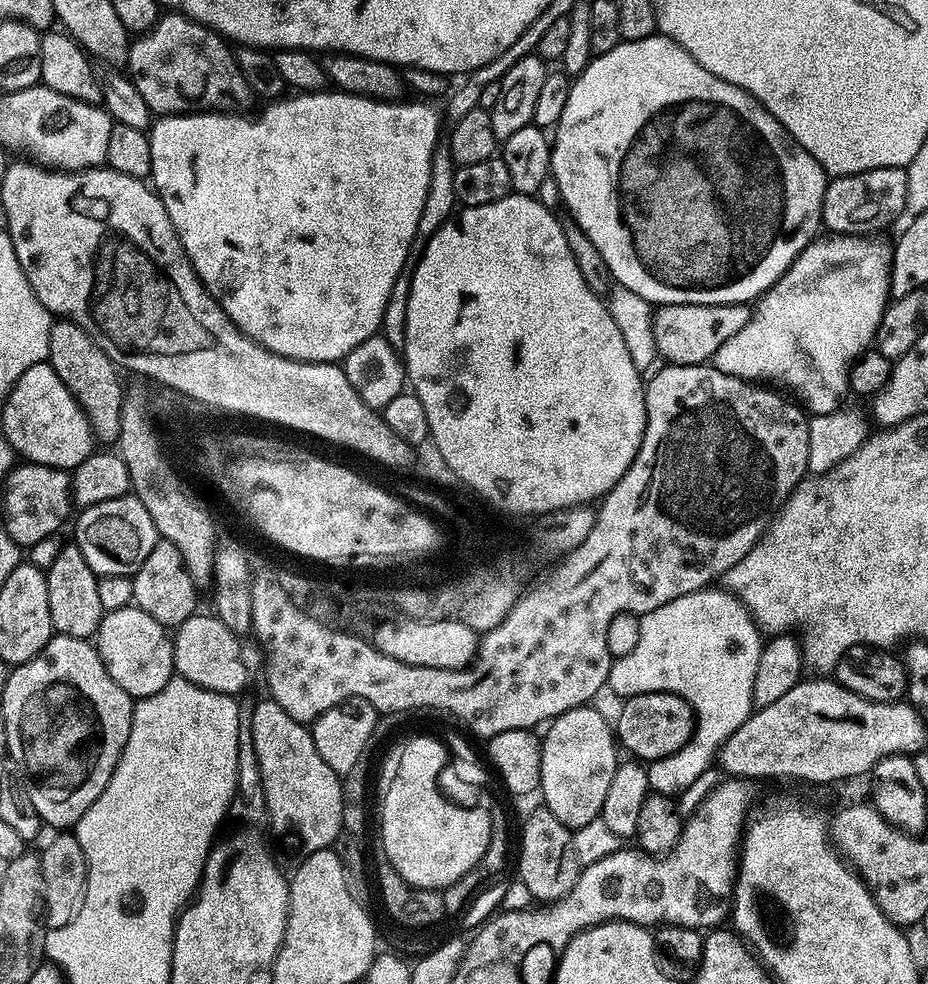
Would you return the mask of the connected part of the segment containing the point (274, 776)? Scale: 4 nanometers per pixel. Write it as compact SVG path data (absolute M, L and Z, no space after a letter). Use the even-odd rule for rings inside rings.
M270 698L263 699L257 699L253 706L252 730L254 753L257 755L262 790L265 792L265 809L268 812L268 824L276 832L289 832L290 835L297 836L300 839L301 846L304 847L303 851L305 853L317 852L323 848L332 848L344 828L344 790L341 777L334 770L330 770L330 766L326 766L326 762L322 762L322 754L318 754L318 750L314 750L311 731L305 725L299 724L294 718L290 718L290 714L286 714L286 710L282 710L282 706L278 706L278 702L274 702Z

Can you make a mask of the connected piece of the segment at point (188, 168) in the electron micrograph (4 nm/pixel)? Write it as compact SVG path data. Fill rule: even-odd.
M321 90L319 92L285 94L265 103L268 105L257 116L239 116L239 111L236 110L201 110L199 112L182 112L171 116L157 115L153 119L147 131L148 141L150 142L150 162L152 163L151 187L159 196L162 206L166 206L166 214L170 214L170 222L174 226L174 230L178 234L178 238L182 242L198 278L206 286L208 293L222 306L224 313L240 327L240 331L246 333L256 343L261 344L263 348L269 348L274 354L285 356L291 360L308 360L311 364L331 364L343 361L344 357L350 354L350 350L354 350L354 346L366 342L366 338L377 335L381 331L386 302L394 290L394 282L398 278L398 274L405 271L406 265L409 263L408 251L412 248L412 240L417 239L418 222L422 215L422 208L425 205L427 187L430 186L431 156L434 154L437 144L441 143L442 140L442 136L440 136L442 116L439 111L436 113L436 108L432 105L435 103L425 102L420 98L412 98L416 100L404 99L376 100L372 96L355 96L349 92L339 90Z

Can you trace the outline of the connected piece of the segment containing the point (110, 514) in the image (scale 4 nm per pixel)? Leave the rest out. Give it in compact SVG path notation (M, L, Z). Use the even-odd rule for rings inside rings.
M127 494L114 498L113 501L98 502L83 509L75 517L76 536L74 542L82 550L82 558L95 572L97 577L126 576L131 577L146 562L146 554L154 550L157 542L156 527L146 514L146 506L135 495Z

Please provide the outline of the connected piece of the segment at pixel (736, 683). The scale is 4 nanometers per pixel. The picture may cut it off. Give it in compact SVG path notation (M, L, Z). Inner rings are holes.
M709 586L700 592L682 594L682 598L674 598L674 602L666 602L666 606L658 606L658 610L650 610L639 617L639 622L638 642L634 650L613 659L607 685L623 698L651 692L669 692L681 696L692 707L696 726L686 746L647 765L649 789L657 796L676 798L679 792L698 783L700 775L708 767L713 767L720 748L753 713L754 674L758 674L762 633L749 614L748 607L736 595L720 586Z

